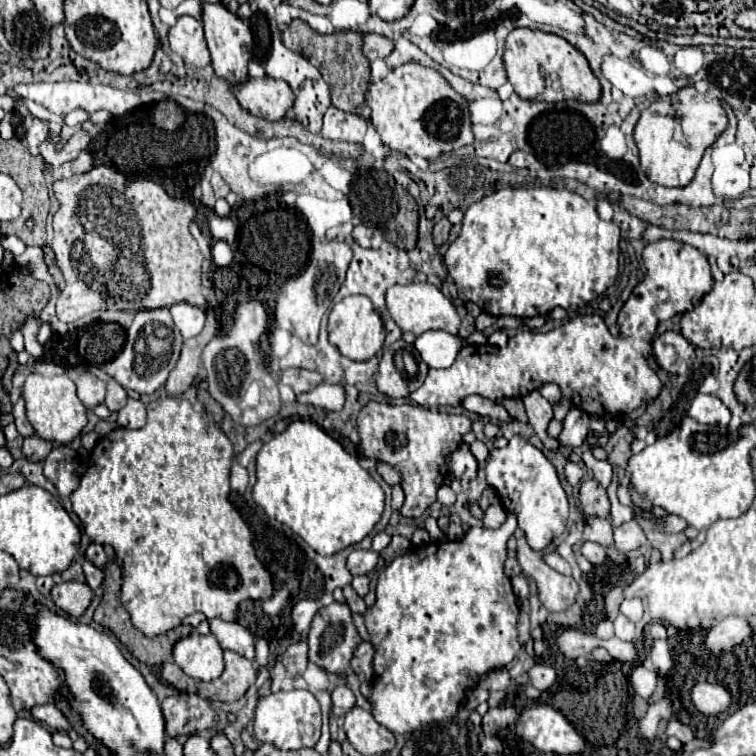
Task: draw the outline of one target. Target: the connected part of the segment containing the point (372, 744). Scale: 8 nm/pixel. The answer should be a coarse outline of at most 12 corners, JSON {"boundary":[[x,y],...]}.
{"boundary":[[357,705],[345,715],[349,743],[363,755],[395,747],[395,735]]}

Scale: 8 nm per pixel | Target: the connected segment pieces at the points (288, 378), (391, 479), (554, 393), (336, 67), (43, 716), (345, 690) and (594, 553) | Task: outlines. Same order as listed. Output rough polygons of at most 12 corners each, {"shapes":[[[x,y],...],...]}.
{"shapes":[[[285,369],[281,383],[297,395],[321,383],[321,375],[307,369]],[[377,463],[377,471],[391,487],[401,481],[393,467]],[[555,383],[541,387],[543,395],[551,405],[557,405],[562,397]],[[295,19],[287,49],[323,73],[331,103],[355,111],[369,87],[363,37],[319,35]],[[51,703],[37,705],[35,721],[69,731],[69,719]],[[347,685],[331,693],[333,715],[343,717],[355,705]],[[585,541],[581,551],[593,565],[607,559],[605,549]]]}

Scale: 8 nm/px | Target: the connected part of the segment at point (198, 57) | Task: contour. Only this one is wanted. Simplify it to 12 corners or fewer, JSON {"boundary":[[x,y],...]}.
{"boundary":[[189,15],[169,29],[173,53],[193,67],[211,63],[203,23]]}

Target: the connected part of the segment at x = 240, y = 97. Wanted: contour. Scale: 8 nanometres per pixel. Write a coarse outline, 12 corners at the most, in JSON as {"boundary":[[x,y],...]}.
{"boundary":[[263,77],[233,87],[251,115],[281,121],[295,95]]}

